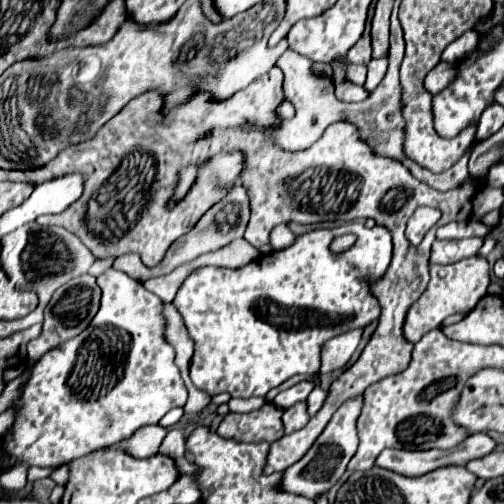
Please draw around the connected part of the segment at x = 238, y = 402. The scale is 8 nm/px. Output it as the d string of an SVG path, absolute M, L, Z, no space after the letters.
M251 397L251 399L233 399L228 402L230 412L249 413L253 409L259 409L263 403L267 403L265 397Z

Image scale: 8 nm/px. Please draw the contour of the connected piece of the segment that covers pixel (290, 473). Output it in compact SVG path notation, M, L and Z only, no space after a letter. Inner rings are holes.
M355 397L355 399L345 401L333 413L331 421L323 429L323 433L317 437L317 441L311 445L311 449L295 465L291 465L283 471L277 489L285 491L285 493L293 493L293 495L303 495L307 499L315 499L317 495L331 489L337 483L337 479L343 475L343 471L347 469L347 463L357 449L355 421L361 413L361 407L363 407L363 397Z

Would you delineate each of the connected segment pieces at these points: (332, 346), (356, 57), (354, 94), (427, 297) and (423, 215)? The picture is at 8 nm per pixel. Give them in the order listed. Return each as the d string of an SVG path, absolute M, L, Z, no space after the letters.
M353 329L351 333L343 333L339 337L333 337L333 341L327 341L321 357L321 373L331 373L345 367L351 355L355 353L361 341L361 335L363 335L363 329Z
M365 27L365 31L363 31L363 35L361 35L361 41L357 41L353 47L351 47L351 51L349 51L349 55L343 59L343 61L347 61L347 63L355 63L355 65L367 65L369 61L371 61L371 35L369 35L369 27Z
M343 81L343 83L335 85L335 95L341 101L365 101L371 93L365 87L357 87L351 81Z
M469 257L451 265L431 265L431 281L427 287L427 293L415 305L411 305L405 321L405 337L411 343L417 343L425 333L431 329L439 329L443 321L461 311L471 311L479 299L487 295L487 285L489 285L489 265L483 257Z
M419 207L419 209L411 215L411 219L409 219L409 223L407 223L405 237L409 239L409 243L411 243L413 247L417 247L417 245L423 241L423 237L427 235L427 231L437 225L439 217L441 217L441 211L439 211L439 209Z

